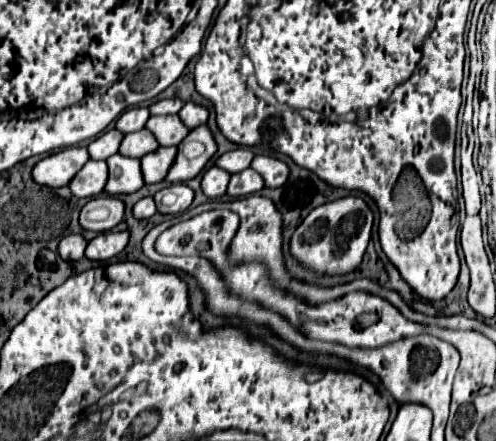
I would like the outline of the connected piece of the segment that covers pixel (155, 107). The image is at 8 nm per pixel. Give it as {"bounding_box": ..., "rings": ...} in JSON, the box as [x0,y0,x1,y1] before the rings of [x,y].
{"bounding_box":[149,98,183,116],"rings":[[[171,98],[171,100],[159,100],[155,104],[149,106],[151,116],[161,116],[161,114],[177,114],[183,108],[183,102],[179,98]]]}

